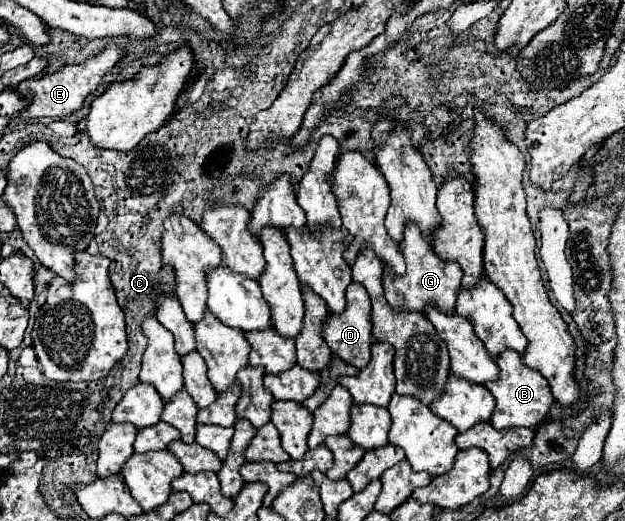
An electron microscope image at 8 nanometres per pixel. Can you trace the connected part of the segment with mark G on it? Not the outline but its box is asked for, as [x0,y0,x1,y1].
[383,221,463,313]

